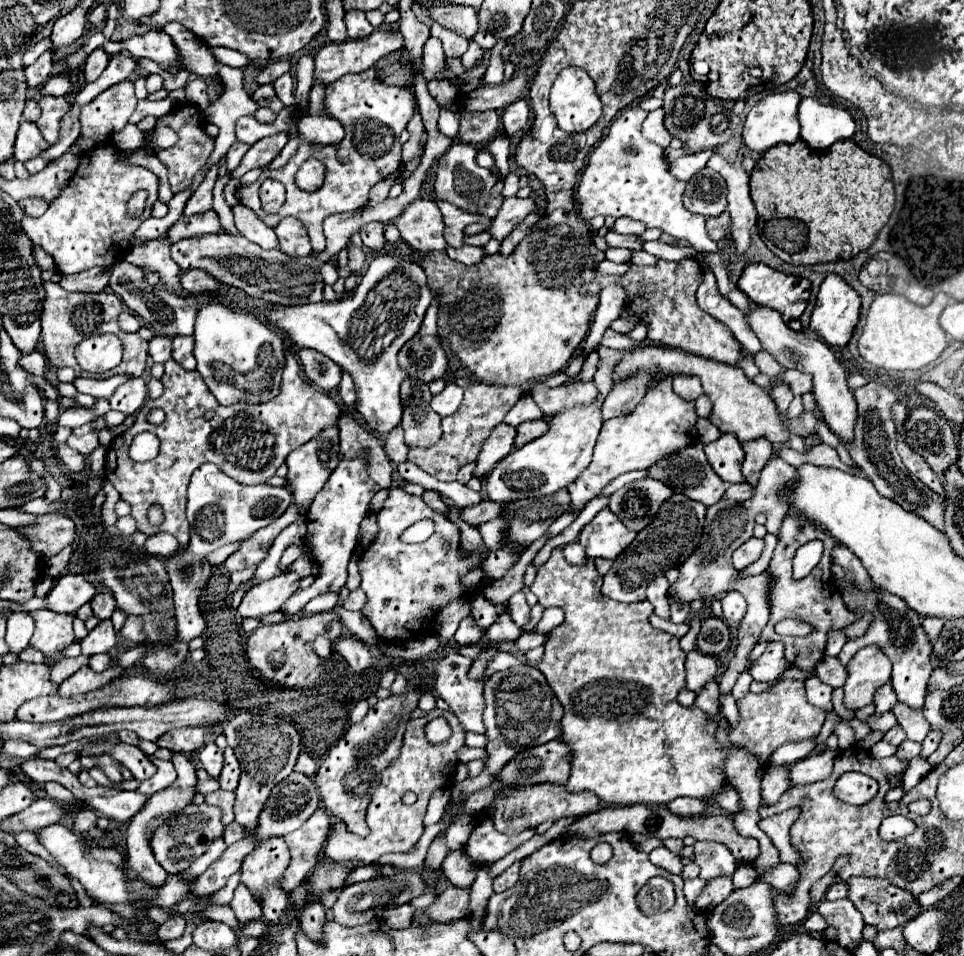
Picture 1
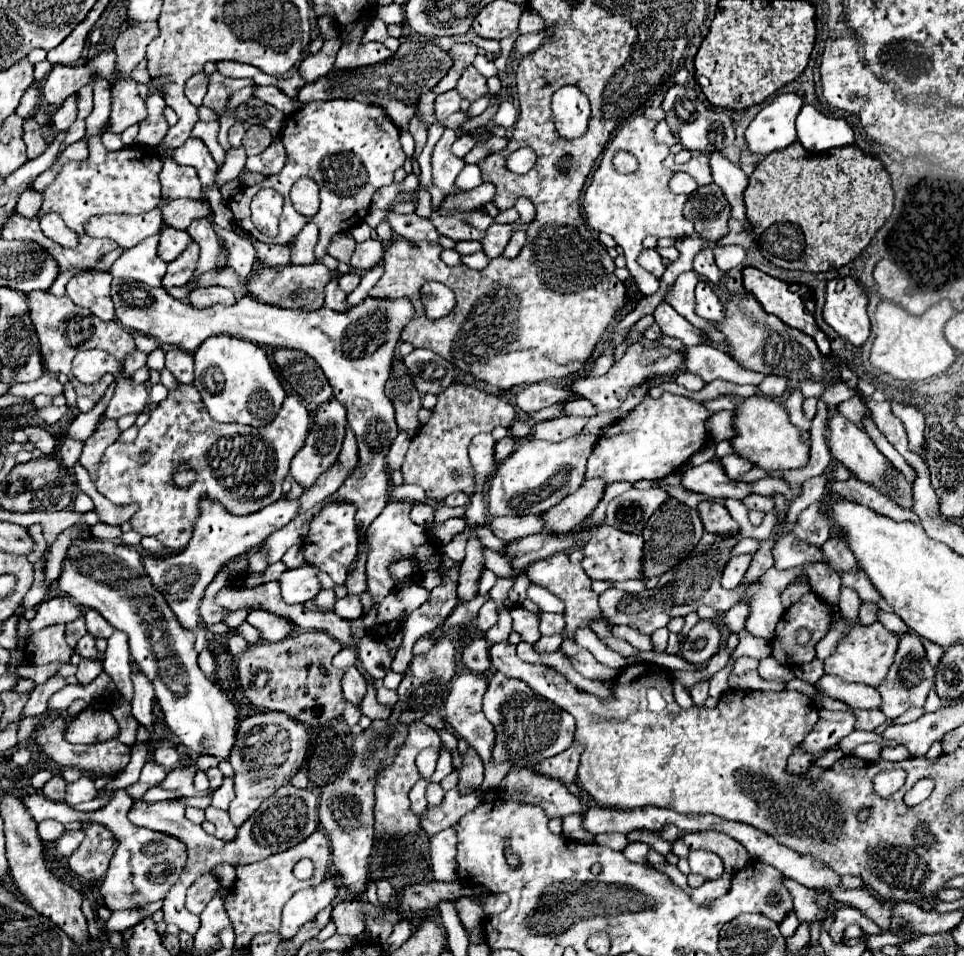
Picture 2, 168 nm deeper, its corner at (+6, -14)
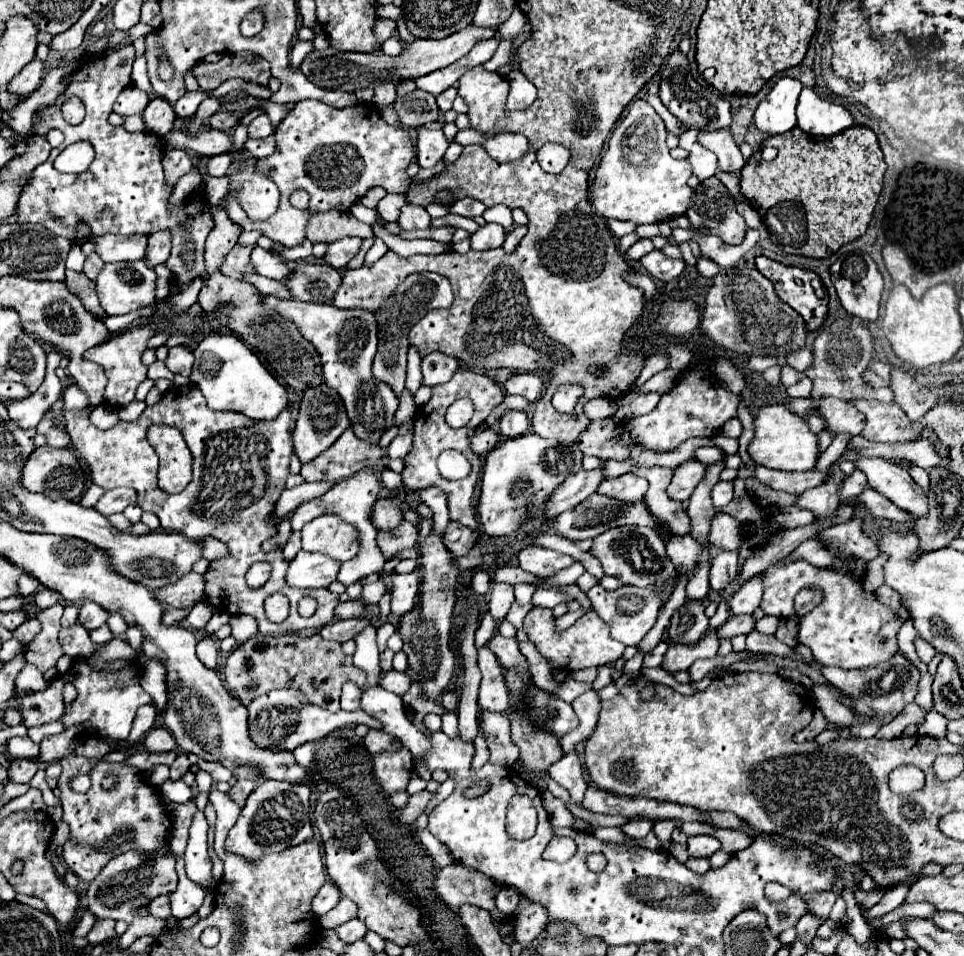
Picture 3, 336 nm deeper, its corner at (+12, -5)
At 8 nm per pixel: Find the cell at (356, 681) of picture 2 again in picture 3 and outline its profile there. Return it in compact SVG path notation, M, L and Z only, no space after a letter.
M352 681L344 683L344 687L342 687L342 703L340 705L346 711L354 711L354 709L360 707L360 687L356 683L352 683Z

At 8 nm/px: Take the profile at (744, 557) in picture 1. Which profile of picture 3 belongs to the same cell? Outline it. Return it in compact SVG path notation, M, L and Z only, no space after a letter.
M720 551L710 567L710 587L714 591L722 591L736 577L736 571L738 571L738 553Z

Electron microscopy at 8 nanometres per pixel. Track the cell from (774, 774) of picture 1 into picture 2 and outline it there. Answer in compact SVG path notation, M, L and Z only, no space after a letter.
M796 746L788 756L788 772L794 772L794 774L806 772L812 766L812 760L814 756L810 752L806 752L802 746Z

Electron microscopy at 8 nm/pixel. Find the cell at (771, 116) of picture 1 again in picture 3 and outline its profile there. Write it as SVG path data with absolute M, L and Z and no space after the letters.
M782 77L754 111L754 125L766 135L780 135L796 125L796 103L802 83Z

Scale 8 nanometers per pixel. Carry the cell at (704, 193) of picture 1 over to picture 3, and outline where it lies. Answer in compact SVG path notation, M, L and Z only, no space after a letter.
M716 177L704 179L692 191L686 217L694 229L704 235L716 235L724 243L736 245L744 239L746 223L736 213L732 195Z

